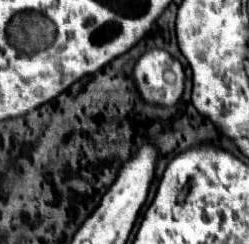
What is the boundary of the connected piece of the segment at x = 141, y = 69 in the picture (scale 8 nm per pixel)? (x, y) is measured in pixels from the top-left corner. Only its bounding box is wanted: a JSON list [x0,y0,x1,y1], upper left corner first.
[134,49,184,107]

